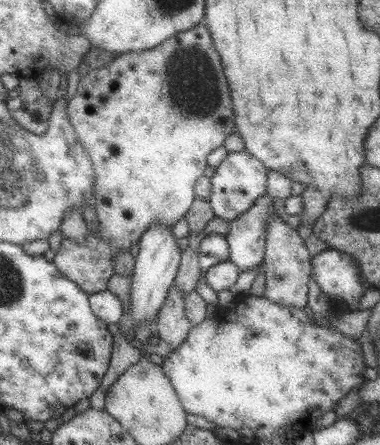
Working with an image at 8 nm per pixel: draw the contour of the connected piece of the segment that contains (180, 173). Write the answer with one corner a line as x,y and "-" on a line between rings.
204,22
192,26
190,30
182,30
180,33
172,34
165,41
152,48
120,54
120,56
113,58
106,66
88,71
86,75
80,78
77,84
77,91
67,102
66,112
78,142
84,148
84,152
88,154
93,167
92,173
95,178
93,178
91,198
93,199
93,208
97,216
98,227
95,234
88,232
85,235
85,242
83,244
77,244
63,238
60,247
53,257
53,263
64,277
72,280
80,290
90,295
106,289
108,278
115,273
114,269
112,269
112,258
116,256
116,250
128,251
130,246
136,245
140,241
141,235
151,225
172,228
175,222
178,222
180,218
186,215
186,212
188,212
196,198
194,185
196,185
198,178
203,176
204,169
207,166
206,156
212,150
222,146
230,132
235,132
234,114
229,86
223,73
223,66

